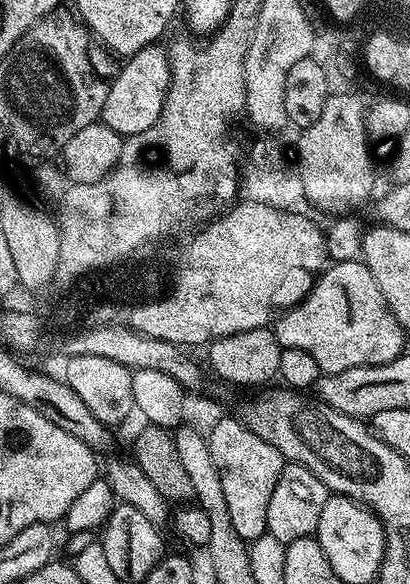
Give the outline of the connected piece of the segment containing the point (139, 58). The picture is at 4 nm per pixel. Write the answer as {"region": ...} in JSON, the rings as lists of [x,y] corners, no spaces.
{"region":[[[157,44],[135,52],[124,64],[117,78],[112,79],[108,87],[100,121],[126,138],[156,124],[171,85],[171,66],[166,49]]]}

